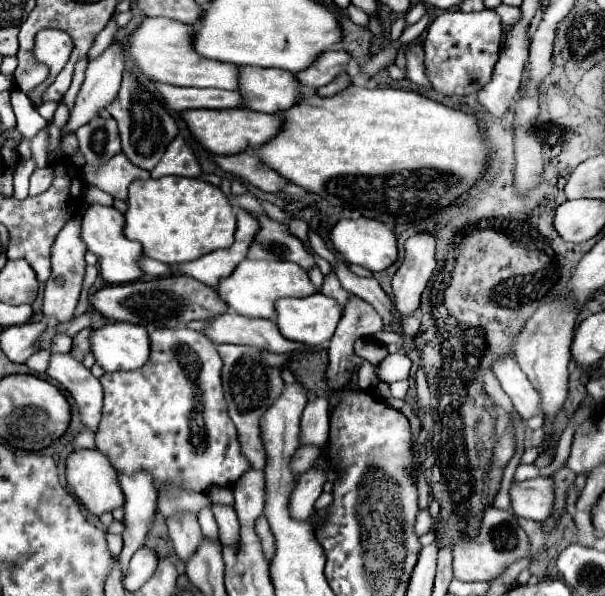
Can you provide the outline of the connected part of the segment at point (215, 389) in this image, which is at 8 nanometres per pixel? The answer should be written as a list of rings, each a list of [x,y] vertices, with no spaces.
[[[154,328],[150,330],[150,346],[152,354],[140,370],[106,372],[100,378],[104,399],[96,450],[104,452],[110,464],[122,474],[134,474],[136,470],[152,474],[158,494],[166,486],[178,486],[190,492],[208,492],[210,486],[232,486],[252,466],[240,450],[236,426],[232,426],[228,416],[220,382],[222,360],[216,344],[196,330]]]

